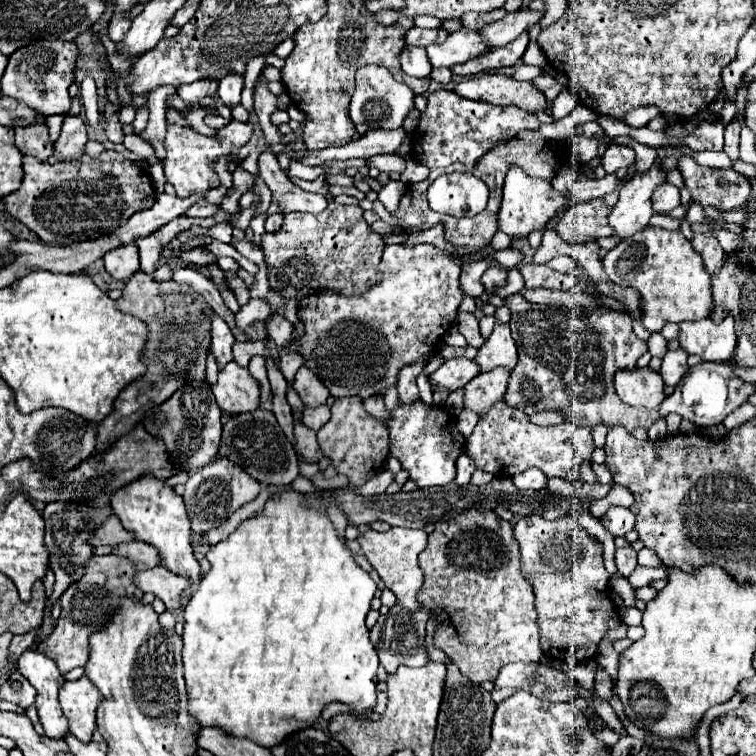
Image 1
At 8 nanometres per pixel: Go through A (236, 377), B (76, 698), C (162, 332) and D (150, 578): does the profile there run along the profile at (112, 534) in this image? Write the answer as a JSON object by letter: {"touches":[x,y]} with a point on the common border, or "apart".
{"A":"apart","B":"apart","C":"apart","D":"apart"}

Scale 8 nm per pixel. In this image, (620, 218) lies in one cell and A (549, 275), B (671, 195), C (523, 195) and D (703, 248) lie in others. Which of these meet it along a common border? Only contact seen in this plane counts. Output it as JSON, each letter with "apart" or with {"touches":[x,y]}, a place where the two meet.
{"A":"apart","B":{"touches":[652,195]},"C":"apart","D":"apart"}

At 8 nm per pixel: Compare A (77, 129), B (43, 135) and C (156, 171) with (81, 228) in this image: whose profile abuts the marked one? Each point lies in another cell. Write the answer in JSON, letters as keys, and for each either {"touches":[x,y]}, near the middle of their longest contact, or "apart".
{"A":{"touches":[67,159]},"B":{"touches":[37,159]},"C":{"touches":[153,182]}}

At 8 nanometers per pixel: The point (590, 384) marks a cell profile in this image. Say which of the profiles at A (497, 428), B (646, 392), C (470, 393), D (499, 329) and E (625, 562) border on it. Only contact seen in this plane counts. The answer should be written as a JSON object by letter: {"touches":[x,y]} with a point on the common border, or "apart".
{"A":{"touches":[516,407]},"B":{"touches":[621,399]},"C":{"touches":[507,383]},"D":{"touches":[515,345]},"E":"apart"}

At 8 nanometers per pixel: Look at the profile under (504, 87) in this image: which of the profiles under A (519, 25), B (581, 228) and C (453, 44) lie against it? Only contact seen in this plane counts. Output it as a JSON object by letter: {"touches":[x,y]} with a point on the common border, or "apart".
{"A":"apart","B":"apart","C":"apart"}

